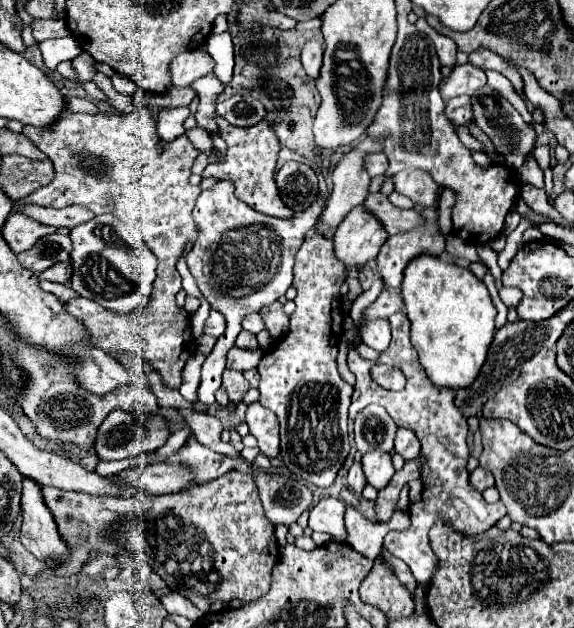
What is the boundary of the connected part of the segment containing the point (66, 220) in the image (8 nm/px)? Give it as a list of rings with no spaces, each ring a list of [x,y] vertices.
[[[16,202],[16,210],[38,220],[40,224],[46,226],[66,226],[66,228],[74,228],[78,224],[88,222],[90,218],[94,218],[94,214],[90,210],[86,210],[84,206],[68,206],[66,210],[52,210],[52,208],[40,208],[38,204],[18,204]]]

